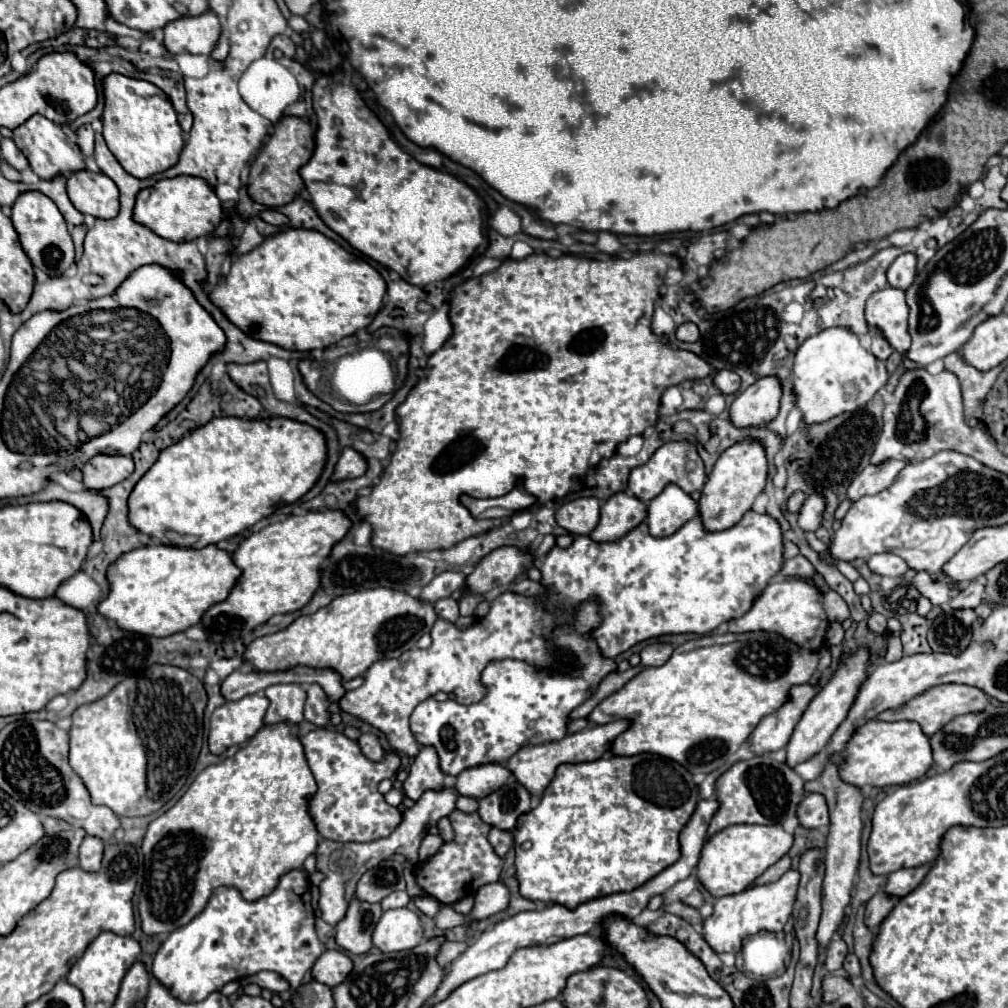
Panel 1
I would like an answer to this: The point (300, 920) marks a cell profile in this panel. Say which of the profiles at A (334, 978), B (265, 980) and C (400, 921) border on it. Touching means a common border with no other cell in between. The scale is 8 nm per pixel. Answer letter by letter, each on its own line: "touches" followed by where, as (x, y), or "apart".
A: touches (316, 960)
B: touches (274, 972)
C: apart

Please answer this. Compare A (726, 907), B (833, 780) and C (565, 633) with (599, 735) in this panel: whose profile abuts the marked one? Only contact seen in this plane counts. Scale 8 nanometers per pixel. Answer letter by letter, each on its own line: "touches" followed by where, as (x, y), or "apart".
A: apart
B: apart
C: touches (536, 744)

